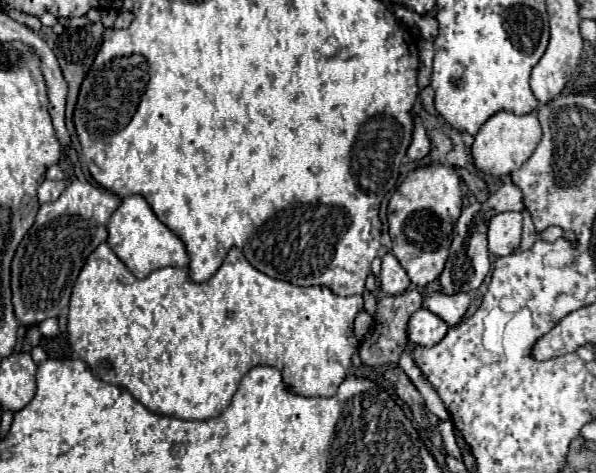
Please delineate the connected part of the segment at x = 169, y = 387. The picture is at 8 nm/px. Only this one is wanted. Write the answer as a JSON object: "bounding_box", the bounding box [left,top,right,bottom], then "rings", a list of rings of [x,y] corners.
{"bounding_box":[67,242,363,420],"rings":[[[103,242],[85,260],[85,266],[81,268],[81,274],[77,276],[77,282],[73,286],[73,296],[71,296],[71,302],[69,302],[69,318],[67,318],[67,336],[69,336],[71,348],[79,354],[81,360],[85,360],[89,364],[91,372],[97,378],[101,378],[103,382],[127,388],[151,412],[175,416],[175,418],[181,418],[181,420],[207,420],[207,418],[219,416],[229,406],[231,396],[235,394],[243,374],[247,370],[251,370],[253,366],[259,366],[259,364],[279,368],[287,378],[285,384],[291,386],[293,392],[297,392],[301,396],[333,396],[337,392],[337,386],[343,382],[343,378],[347,374],[347,368],[351,366],[351,356],[359,348],[359,340],[353,334],[353,320],[355,320],[361,306],[363,306],[361,296],[345,296],[343,298],[343,296],[333,294],[327,286],[301,288],[301,286],[293,286],[285,280],[269,278],[267,274],[253,268],[239,248],[231,248],[227,258],[223,260],[221,268],[215,272],[215,276],[209,278],[207,282],[201,282],[201,284],[193,282],[189,278],[189,274],[185,272],[185,268],[177,268],[177,266],[159,268],[159,270],[151,272],[147,278],[135,278],[127,270],[127,266],[115,256],[111,246],[107,242]]]}

